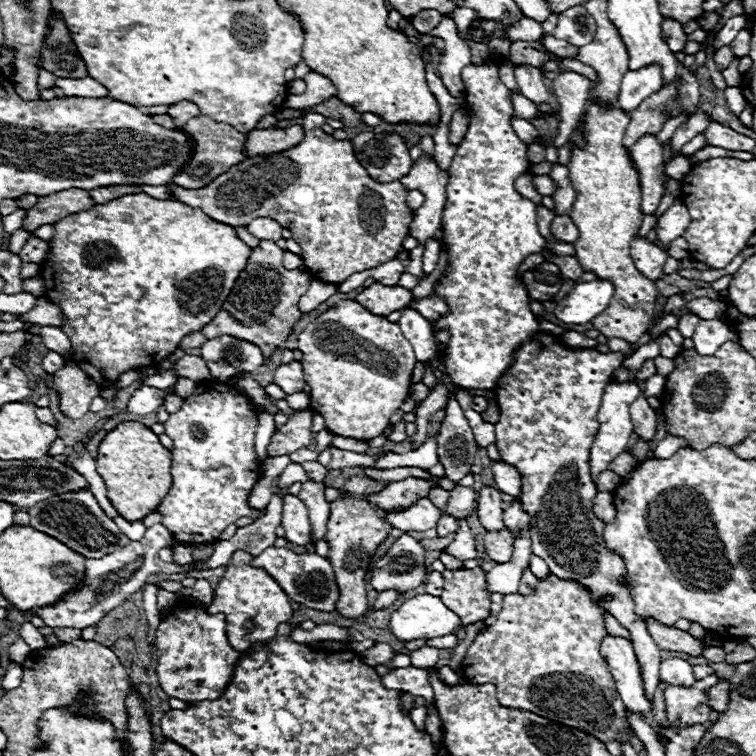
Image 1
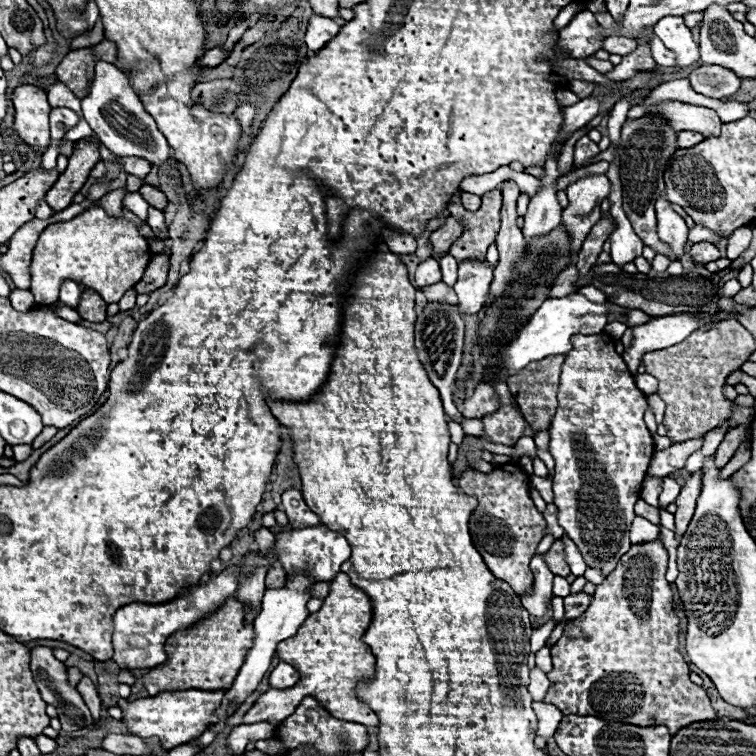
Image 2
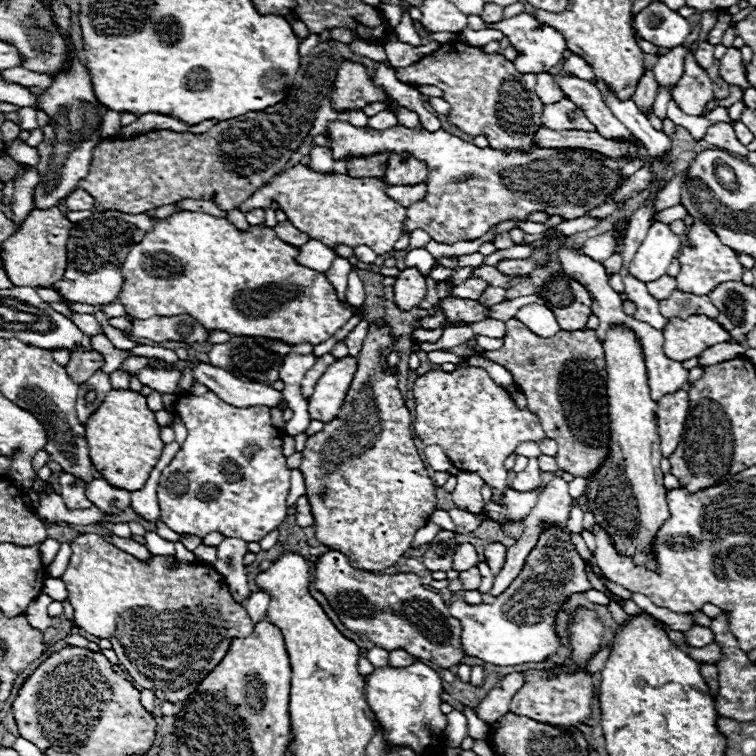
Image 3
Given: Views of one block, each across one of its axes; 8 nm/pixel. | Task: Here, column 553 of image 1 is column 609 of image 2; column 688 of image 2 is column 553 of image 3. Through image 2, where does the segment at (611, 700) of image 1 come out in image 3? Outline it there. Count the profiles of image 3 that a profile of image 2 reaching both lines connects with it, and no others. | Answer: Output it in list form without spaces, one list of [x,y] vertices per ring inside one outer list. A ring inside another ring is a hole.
[[[554,668],[552,672],[546,670],[528,670],[524,672],[526,684],[522,690],[512,698],[510,710],[514,714],[524,714],[526,718],[536,718],[536,722],[552,722],[554,726],[576,726],[590,718],[590,702],[594,696],[594,682],[590,674],[564,674],[562,668]],[[560,672],[558,678],[548,678],[548,674]]]

